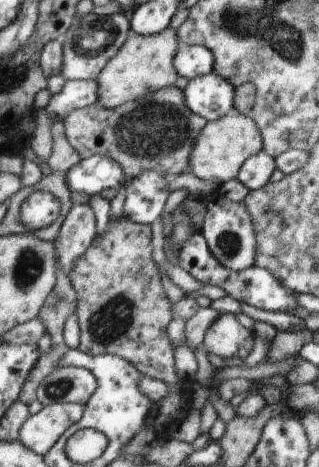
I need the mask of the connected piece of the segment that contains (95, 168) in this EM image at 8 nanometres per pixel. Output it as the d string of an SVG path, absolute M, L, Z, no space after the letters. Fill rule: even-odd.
M92 156L73 165L66 175L68 189L82 195L93 196L104 189L120 189L126 177L122 167L104 157Z

